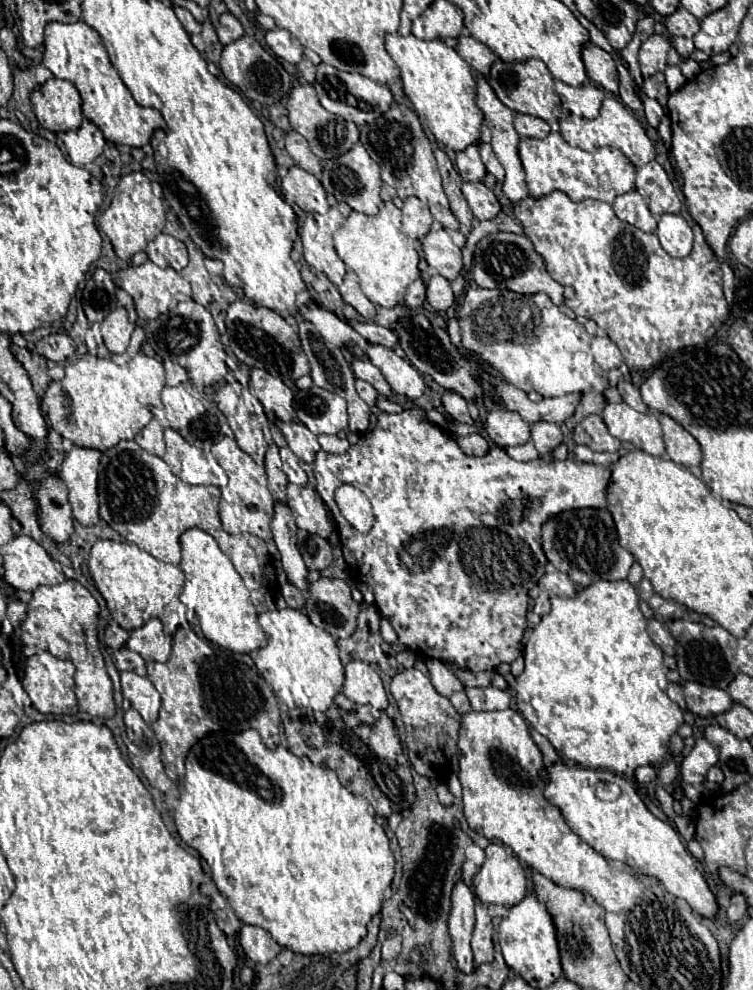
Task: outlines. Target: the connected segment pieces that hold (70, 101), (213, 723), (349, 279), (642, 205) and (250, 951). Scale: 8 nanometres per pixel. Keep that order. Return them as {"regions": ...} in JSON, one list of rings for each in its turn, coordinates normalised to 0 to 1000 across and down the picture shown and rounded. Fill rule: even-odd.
{"regions":[[[[65,80],[41,94],[44,112],[54,128],[65,132],[94,132],[110,122],[102,88],[86,80]]],[[[240,631],[230,641],[227,666],[216,672],[195,670],[195,678],[195,684],[214,702],[211,726],[201,731],[201,736],[214,753],[219,781],[232,793],[246,789],[246,767],[251,757],[262,746],[278,740],[293,736],[317,740],[339,734],[355,757],[365,757],[373,751],[371,710],[360,692],[355,692],[339,676],[317,668],[312,660],[288,656],[288,652],[262,643],[251,631]]],[[[461,274],[458,282],[456,282],[456,288],[450,290],[450,296],[453,296],[456,304],[463,306],[487,324],[498,322],[498,308],[482,298],[482,294],[477,290],[477,280],[469,274]]],[[[835,193],[830,197],[822,197],[814,205],[814,213],[825,223],[838,225],[851,233],[870,233],[873,231],[870,219],[865,217],[857,201],[846,193]]],[[[336,934],[320,936],[317,953],[336,973],[357,973],[373,961],[368,951],[363,951],[363,946],[352,938]]]]}

